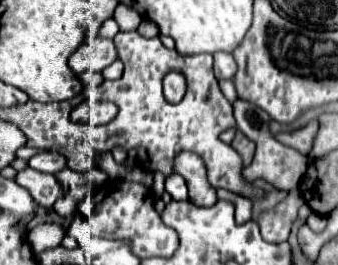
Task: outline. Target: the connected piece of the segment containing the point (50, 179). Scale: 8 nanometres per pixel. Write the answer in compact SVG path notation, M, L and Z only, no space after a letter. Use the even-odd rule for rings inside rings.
M27 168L27 170L19 172L17 174L17 184L25 186L33 194L35 202L45 206L45 208L51 208L55 204L55 200L65 196L65 192L71 192L53 174L37 172L33 168Z

